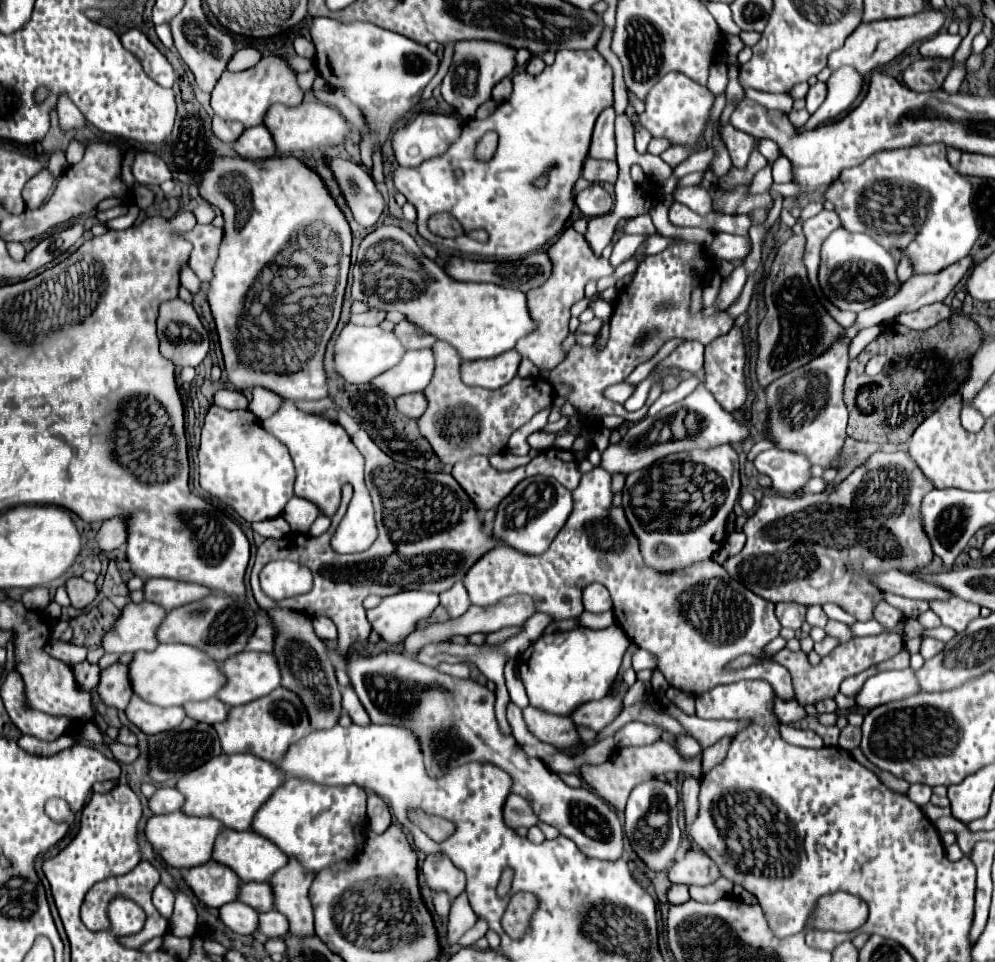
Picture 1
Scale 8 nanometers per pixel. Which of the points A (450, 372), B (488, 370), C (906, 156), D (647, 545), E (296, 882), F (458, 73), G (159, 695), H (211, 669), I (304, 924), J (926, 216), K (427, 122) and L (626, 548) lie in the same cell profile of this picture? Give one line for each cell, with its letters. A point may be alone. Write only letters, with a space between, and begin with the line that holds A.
A
B
C J
D
E I
F
G H
K
L

